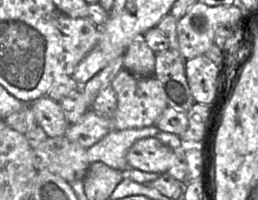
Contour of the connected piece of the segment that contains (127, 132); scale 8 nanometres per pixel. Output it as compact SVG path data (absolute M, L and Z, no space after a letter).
M155 125L113 130L87 150L88 160L90 164L102 162L113 169L121 170L125 177L137 183L149 183L156 180L161 174L130 168L126 159L129 148L136 141L146 137L157 138L174 150L183 150L187 147L178 135L164 132Z

